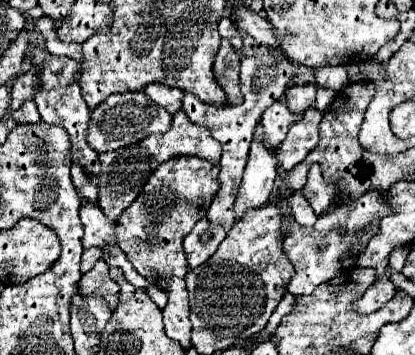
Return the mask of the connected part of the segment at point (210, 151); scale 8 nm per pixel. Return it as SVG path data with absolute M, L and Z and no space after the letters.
M179 111L173 117L173 125L167 133L163 135L149 135L147 139L143 139L137 145L129 145L123 149L115 149L109 153L99 153L99 161L101 161L101 177L99 177L99 207L103 209L103 213L117 221L121 217L121 213L125 211L125 207L129 207L139 191L143 189L145 181L151 177L151 173L165 163L171 157L177 155L191 155L191 157L199 157L205 159L209 163L219 163L221 157L221 145L219 141L215 141L209 133L209 129L203 129L201 125L193 125L189 121L189 117Z

